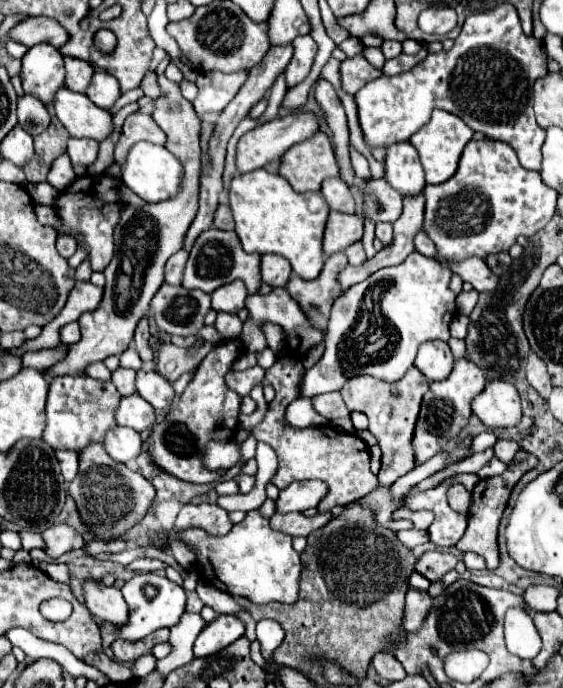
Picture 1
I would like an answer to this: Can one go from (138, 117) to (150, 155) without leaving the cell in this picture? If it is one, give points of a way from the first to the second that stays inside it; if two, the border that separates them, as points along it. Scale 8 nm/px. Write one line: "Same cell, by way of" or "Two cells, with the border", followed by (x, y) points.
Two cells, with the border (121, 167), (127, 161), (131, 148), (139, 142), (152, 142), (165, 147)

